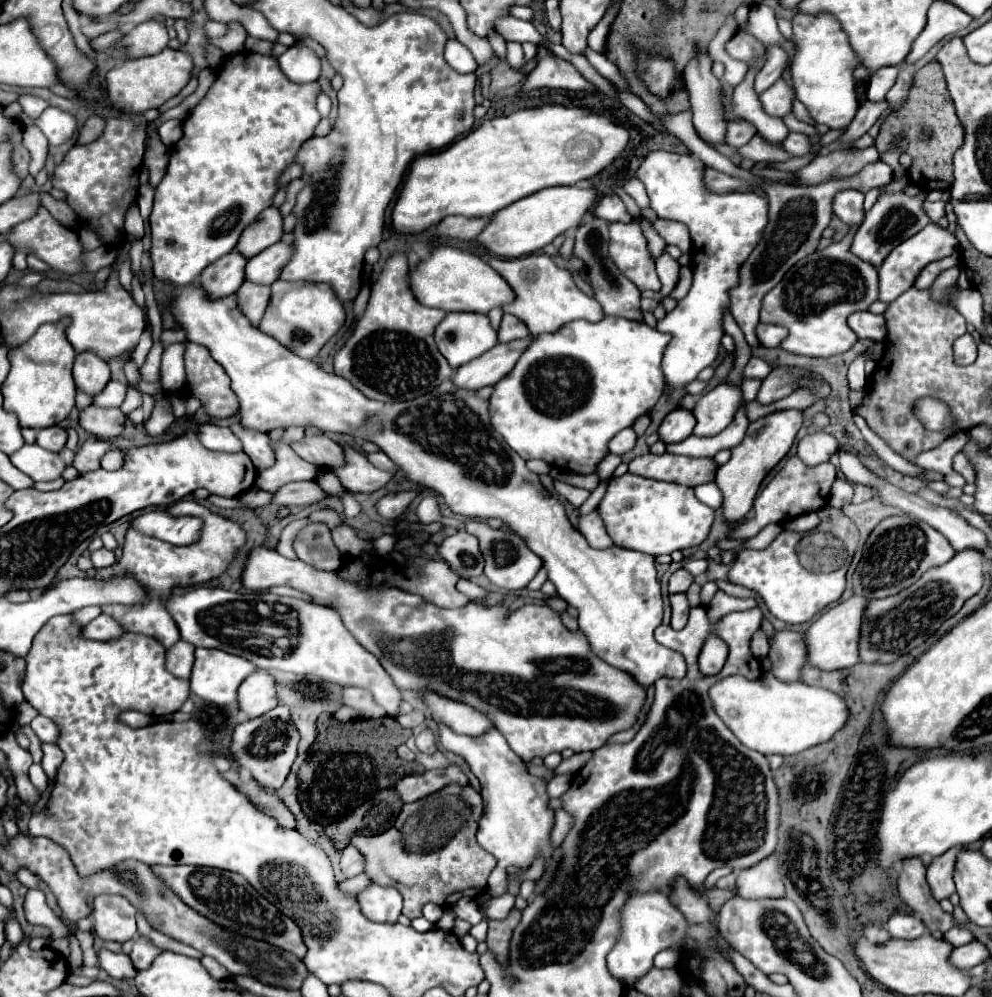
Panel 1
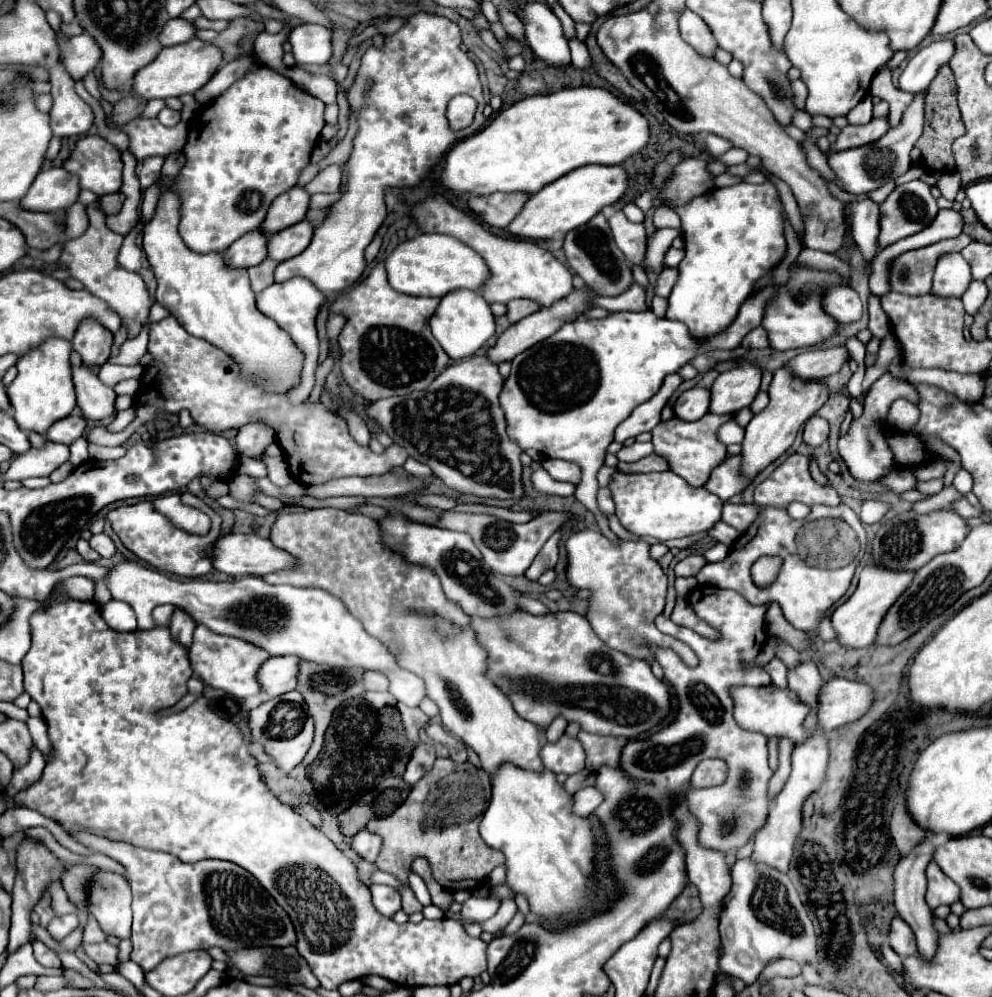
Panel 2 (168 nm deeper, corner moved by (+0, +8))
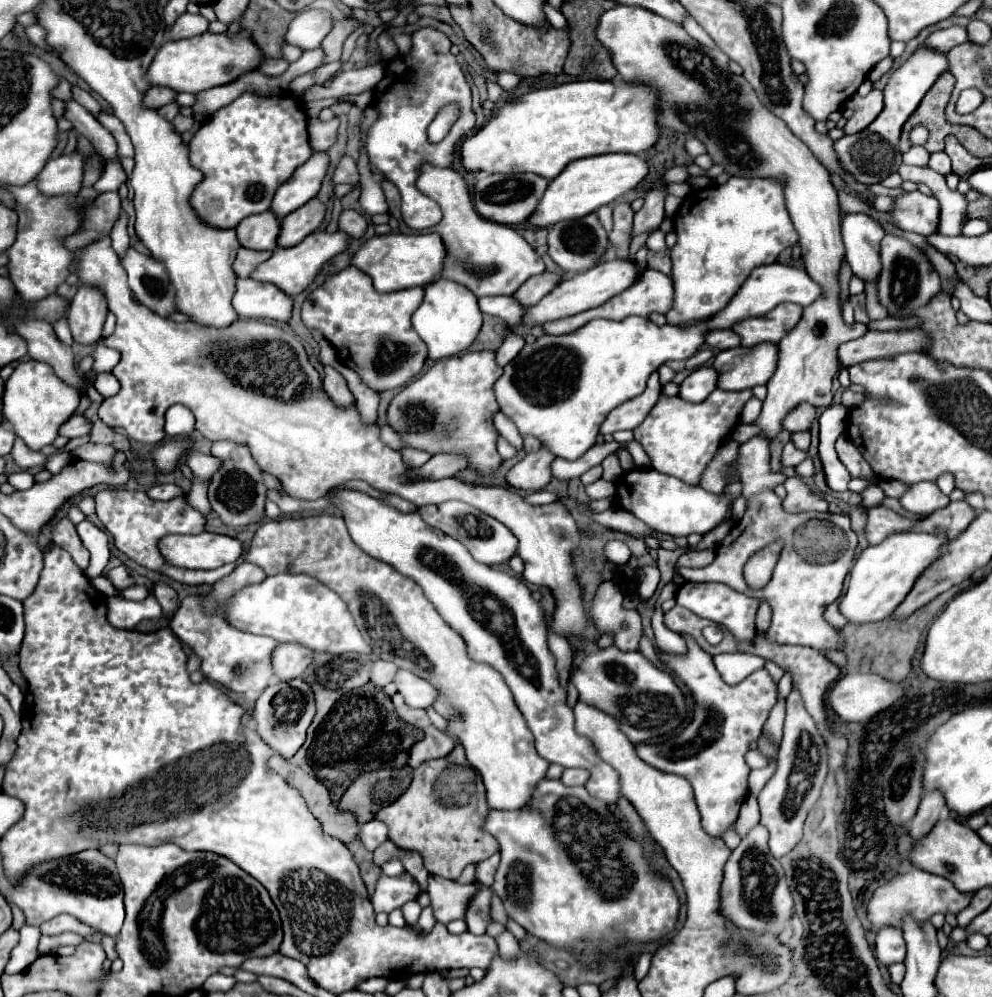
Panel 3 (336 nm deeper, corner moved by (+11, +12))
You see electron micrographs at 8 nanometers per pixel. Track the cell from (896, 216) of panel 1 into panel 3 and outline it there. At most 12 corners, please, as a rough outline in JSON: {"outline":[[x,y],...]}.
{"outline":[[903,191],[887,211],[899,229],[931,235],[939,203],[921,191]]}

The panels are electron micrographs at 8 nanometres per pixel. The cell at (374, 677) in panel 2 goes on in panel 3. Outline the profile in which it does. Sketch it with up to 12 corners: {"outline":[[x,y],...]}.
{"outline":[[389,661],[371,665],[369,681],[375,687],[385,687],[393,681],[397,665]]}

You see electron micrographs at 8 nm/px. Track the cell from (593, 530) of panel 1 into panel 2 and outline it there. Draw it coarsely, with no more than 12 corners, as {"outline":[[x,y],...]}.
{"outline":[[610,489],[598,491],[598,507],[602,515],[614,513]]}

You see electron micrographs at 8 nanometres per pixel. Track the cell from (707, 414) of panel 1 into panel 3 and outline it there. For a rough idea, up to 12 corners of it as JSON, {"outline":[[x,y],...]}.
{"outline":[[777,345],[719,351],[717,387],[743,391],[765,385]]}

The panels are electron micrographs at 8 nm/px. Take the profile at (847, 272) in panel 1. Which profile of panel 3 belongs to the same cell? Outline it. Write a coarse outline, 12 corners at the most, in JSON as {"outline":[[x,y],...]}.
{"outline":[[783,303],[733,325],[743,347],[779,343],[799,323],[801,305]]}

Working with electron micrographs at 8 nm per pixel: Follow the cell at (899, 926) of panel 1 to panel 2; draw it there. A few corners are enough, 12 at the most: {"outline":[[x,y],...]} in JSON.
{"outline":[[892,919],[888,945],[900,957],[916,953],[914,933]]}

